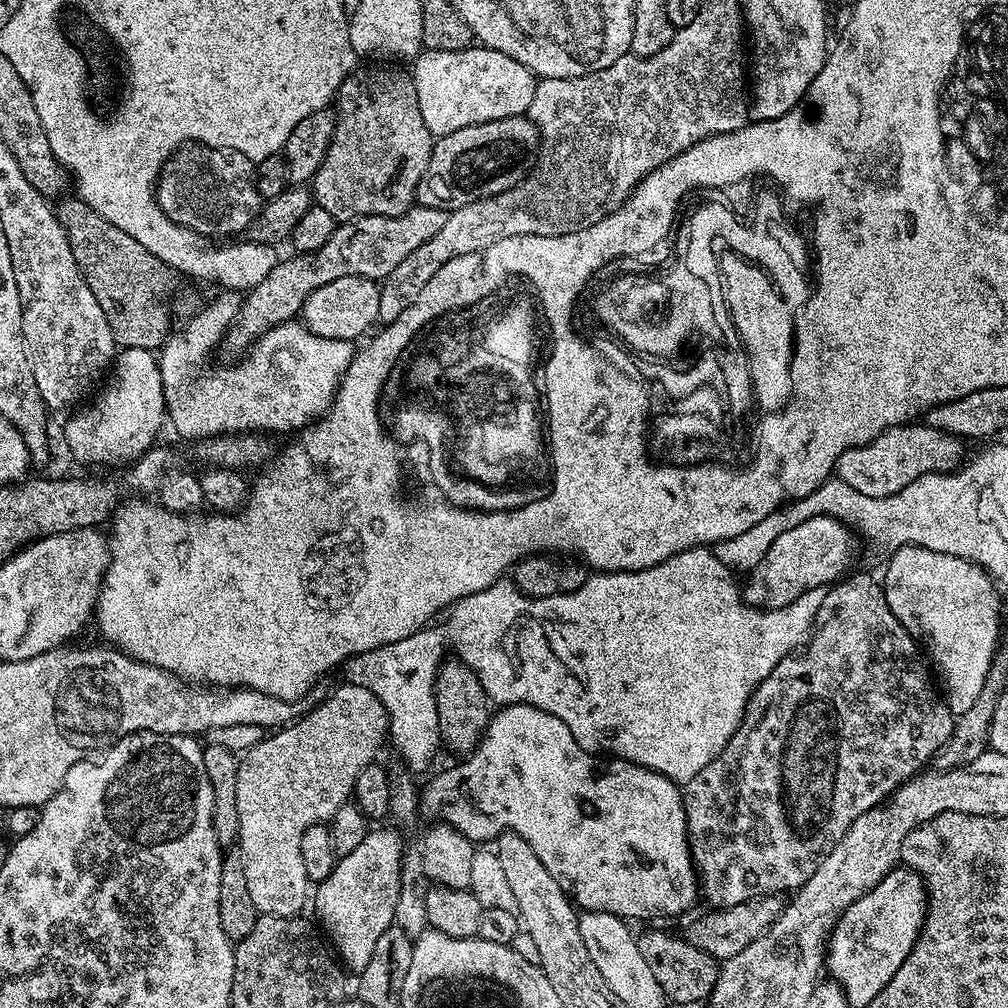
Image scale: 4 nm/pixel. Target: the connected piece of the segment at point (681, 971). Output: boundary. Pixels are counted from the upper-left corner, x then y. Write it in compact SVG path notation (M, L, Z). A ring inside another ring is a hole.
M668 932L639 933L636 941L638 950L642 950L642 958L646 958L646 966L650 966L650 974L654 974L658 986L662 986L665 997L676 1004L696 1004L699 1000L707 1001L718 982L721 961L716 960L706 950L698 950L698 946L690 946L683 935L671 936Z

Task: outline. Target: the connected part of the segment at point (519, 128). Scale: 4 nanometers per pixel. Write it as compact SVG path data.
M527 115L498 118L494 122L466 126L462 130L454 130L454 134L441 136L432 145L430 166L426 166L426 174L422 174L416 187L416 204L422 208L451 210L466 206L484 196L497 196L509 192L532 171L534 157L540 145L540 132Z

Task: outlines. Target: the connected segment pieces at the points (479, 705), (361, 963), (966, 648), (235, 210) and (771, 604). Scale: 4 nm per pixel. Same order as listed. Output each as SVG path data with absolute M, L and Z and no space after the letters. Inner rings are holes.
M448 658L440 665L440 672L436 675L435 690L434 702L440 719L440 739L443 747L445 749L448 747L452 752L470 754L480 745L480 738L488 728L488 721L494 715L482 682L478 682L469 664Z
M388 828L367 832L354 852L339 857L334 870L314 888L316 912L328 931L327 939L330 944L332 939L331 947L339 963L352 974L366 970L378 938L382 938L382 934L386 934L386 930L394 924L394 906L400 889L400 864L404 860L406 845L400 841L398 833L391 832L396 830Z
M907 544L887 557L888 569L882 575L886 602L902 622L902 626L932 655L940 676L944 679L942 692L948 701L948 708L953 714L959 714L970 709L974 700L981 693L986 682L987 672L991 670L998 645L1001 643L1002 628L1000 628L1000 596L997 585L986 569L972 563L966 558L954 554L944 554L934 550L926 550L917 544Z
M202 144L195 150L192 192L188 192L188 172L180 168L179 159L167 160L156 182L158 206L162 206L166 218L194 230L200 236L215 238L232 236L235 232L247 233L262 207L262 197L256 188L253 161L230 148L211 148Z
M815 516L793 526L766 550L766 558L747 573L748 581L742 584L744 601L753 608L781 608L810 590L837 583L851 569L848 567L856 552L855 539L852 529L832 516Z

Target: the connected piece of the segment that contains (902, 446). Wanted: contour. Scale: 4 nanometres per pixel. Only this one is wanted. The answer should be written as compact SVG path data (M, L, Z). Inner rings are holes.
M926 422L900 424L878 434L878 438L869 444L842 454L836 464L835 475L860 494L870 494L870 498L886 498L890 494L898 494L898 490L910 486L910 482L920 476L931 472L956 471L965 459L964 447L966 444L961 437L931 428Z

